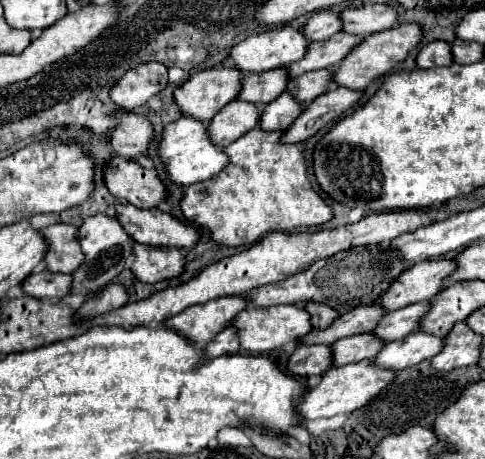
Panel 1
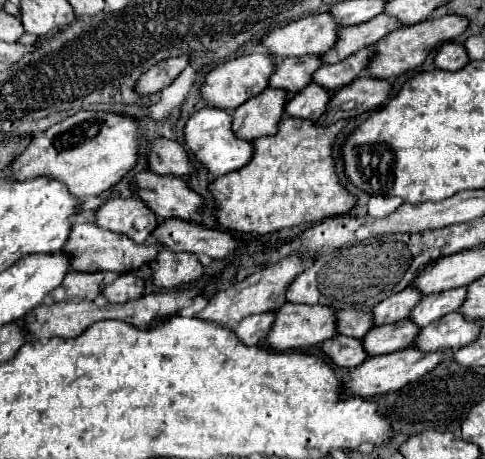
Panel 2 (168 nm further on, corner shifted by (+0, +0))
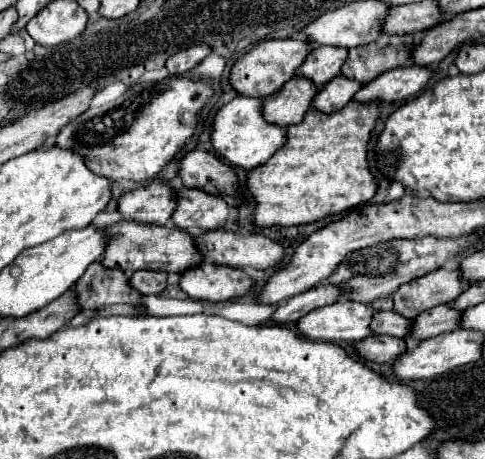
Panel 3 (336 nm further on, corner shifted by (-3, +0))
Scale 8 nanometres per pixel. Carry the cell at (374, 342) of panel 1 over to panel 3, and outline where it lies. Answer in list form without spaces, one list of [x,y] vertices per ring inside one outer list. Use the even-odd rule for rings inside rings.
[[[441,304],[431,310],[425,310],[415,318],[415,324],[411,328],[411,338],[425,340],[439,336],[443,332],[451,332],[457,328],[457,322],[461,322],[461,314],[463,312],[453,310],[449,304]]]

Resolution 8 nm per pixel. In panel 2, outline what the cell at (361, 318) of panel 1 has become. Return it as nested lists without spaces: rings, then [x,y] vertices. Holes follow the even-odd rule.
[[[406,288],[398,294],[392,294],[390,298],[382,300],[378,306],[374,306],[374,324],[384,326],[384,324],[394,324],[398,320],[408,318],[410,310],[420,302],[422,294],[416,288]]]

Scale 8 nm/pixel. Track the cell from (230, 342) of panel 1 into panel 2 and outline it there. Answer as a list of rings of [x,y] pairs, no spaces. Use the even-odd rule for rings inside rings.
[[[264,312],[264,314],[258,314],[258,316],[244,318],[232,330],[234,330],[236,338],[240,338],[242,344],[254,346],[254,344],[262,342],[262,338],[266,336],[266,332],[270,330],[270,324],[272,324],[272,314]]]

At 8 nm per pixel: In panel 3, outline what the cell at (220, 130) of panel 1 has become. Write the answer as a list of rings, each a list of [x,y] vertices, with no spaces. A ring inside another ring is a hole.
[[[293,76],[277,94],[263,98],[263,112],[267,122],[275,122],[283,128],[301,122],[305,112],[313,106],[317,92],[319,88],[309,78]]]

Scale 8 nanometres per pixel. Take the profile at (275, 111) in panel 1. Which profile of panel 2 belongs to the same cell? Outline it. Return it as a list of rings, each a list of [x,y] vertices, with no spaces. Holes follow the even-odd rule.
[[[308,84],[302,92],[294,94],[286,106],[284,106],[284,112],[292,118],[306,118],[306,120],[318,120],[324,110],[326,110],[326,104],[330,100],[330,94],[318,86],[318,84]]]

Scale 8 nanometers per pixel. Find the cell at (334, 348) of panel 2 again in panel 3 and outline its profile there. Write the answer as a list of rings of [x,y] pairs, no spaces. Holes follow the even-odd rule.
[[[369,336],[357,344],[357,350],[361,358],[369,362],[393,362],[397,360],[403,352],[407,352],[407,344],[403,338],[393,338],[393,336]]]

